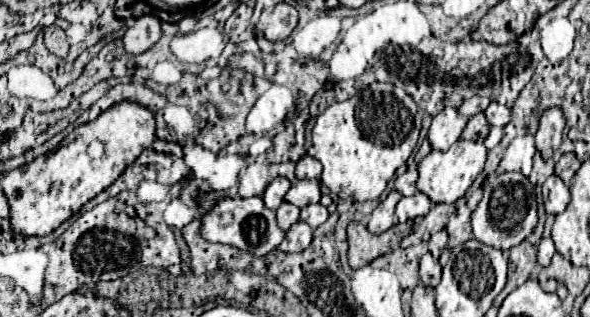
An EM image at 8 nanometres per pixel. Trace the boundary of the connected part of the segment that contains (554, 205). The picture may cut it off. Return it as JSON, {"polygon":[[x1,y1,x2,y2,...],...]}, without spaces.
{"polygon":[[549,177,545,183,543,183,543,205,545,205,545,211,547,213,561,213,565,211,569,203,569,187,557,177]]}

